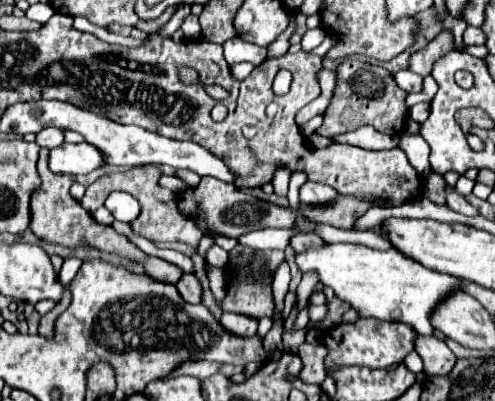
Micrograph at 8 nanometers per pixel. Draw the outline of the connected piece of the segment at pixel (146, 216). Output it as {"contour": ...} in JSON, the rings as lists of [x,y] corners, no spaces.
{"contour":[[[146,165],[146,167],[134,167],[134,169],[128,169],[128,171],[122,171],[122,173],[110,173],[110,175],[104,175],[100,177],[98,181],[94,181],[86,191],[98,191],[98,187],[102,189],[122,189],[130,195],[134,195],[134,199],[142,205],[142,213],[132,221],[132,229],[136,235],[140,237],[146,237],[148,241],[154,241],[154,243],[162,243],[162,241],[182,241],[182,243],[188,243],[192,247],[198,247],[200,245],[200,239],[202,239],[202,231],[194,225],[194,221],[186,221],[178,209],[176,209],[176,195],[168,189],[162,189],[158,185],[158,177],[160,177],[160,171],[152,165]]]}

